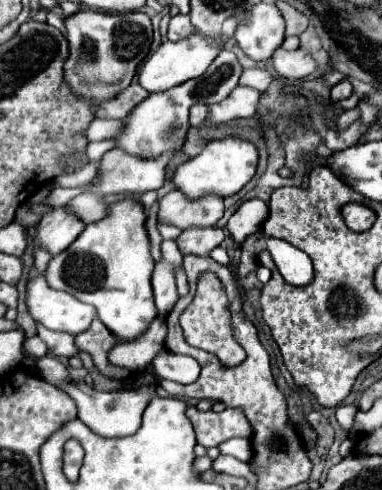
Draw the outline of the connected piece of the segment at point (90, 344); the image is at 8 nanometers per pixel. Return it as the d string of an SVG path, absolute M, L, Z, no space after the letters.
M99 318L93 320L91 328L85 332L85 334L77 334L75 336L75 346L81 350L81 352L89 352L95 366L99 368L101 374L109 376L109 378L115 378L115 380L127 380L131 376L129 370L125 368L119 368L119 366L113 366L109 360L107 360L107 354L109 350L117 344L119 340L101 324Z

